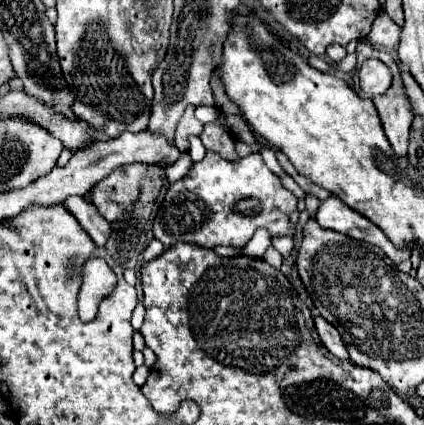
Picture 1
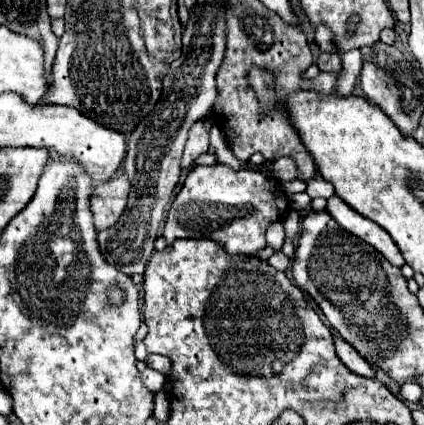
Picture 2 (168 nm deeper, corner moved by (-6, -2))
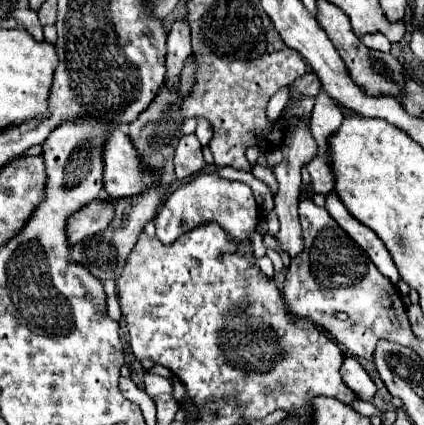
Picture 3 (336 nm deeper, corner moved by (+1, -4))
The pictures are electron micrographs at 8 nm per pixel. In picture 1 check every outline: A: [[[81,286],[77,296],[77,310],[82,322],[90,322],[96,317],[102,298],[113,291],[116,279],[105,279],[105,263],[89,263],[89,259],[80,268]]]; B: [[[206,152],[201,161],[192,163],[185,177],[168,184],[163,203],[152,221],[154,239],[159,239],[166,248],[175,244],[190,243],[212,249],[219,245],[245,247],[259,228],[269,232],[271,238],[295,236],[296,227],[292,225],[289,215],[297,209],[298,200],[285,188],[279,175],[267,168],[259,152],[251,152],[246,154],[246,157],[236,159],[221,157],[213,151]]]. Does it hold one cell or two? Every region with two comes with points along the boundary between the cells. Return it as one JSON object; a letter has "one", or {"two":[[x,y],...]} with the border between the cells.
{"A":"one","B":"one"}

